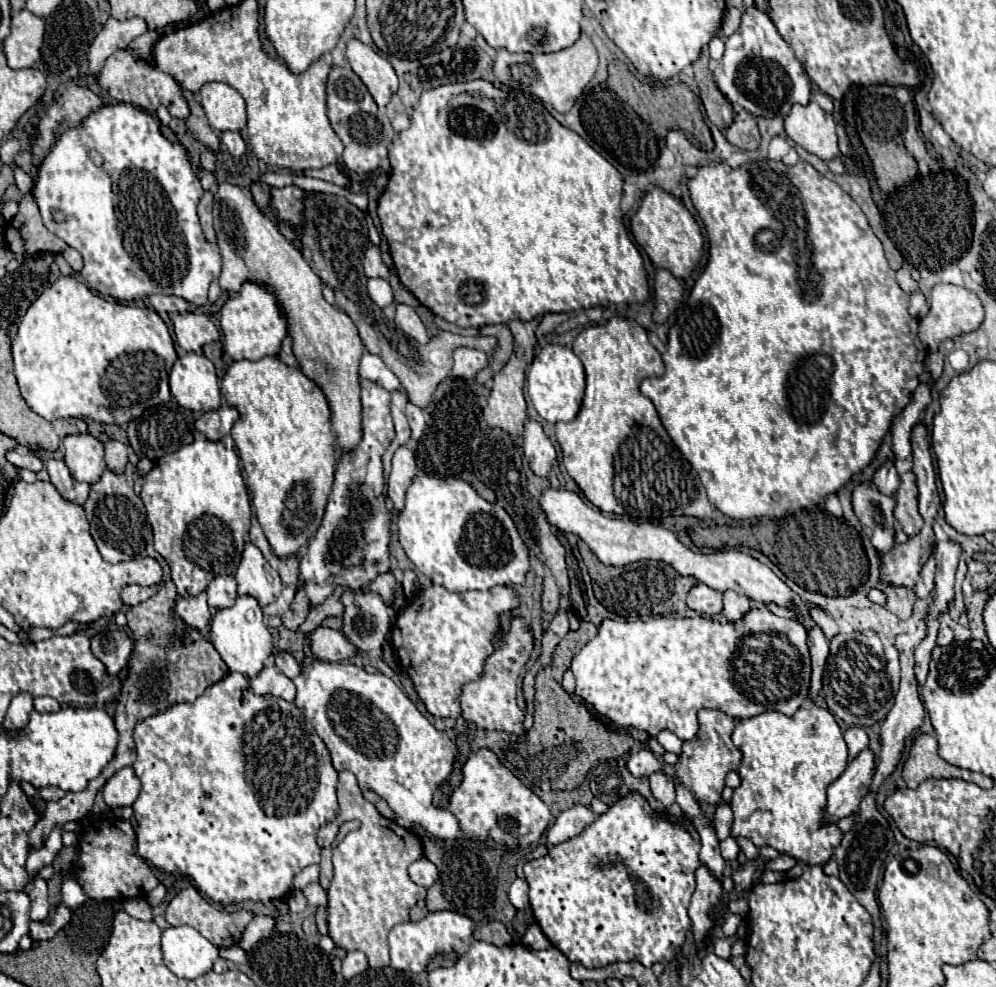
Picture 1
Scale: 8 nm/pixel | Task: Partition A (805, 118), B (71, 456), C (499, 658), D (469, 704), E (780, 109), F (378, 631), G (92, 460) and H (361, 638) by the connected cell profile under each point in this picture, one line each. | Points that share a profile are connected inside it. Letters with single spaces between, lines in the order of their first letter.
A
B G
C D
E
F H

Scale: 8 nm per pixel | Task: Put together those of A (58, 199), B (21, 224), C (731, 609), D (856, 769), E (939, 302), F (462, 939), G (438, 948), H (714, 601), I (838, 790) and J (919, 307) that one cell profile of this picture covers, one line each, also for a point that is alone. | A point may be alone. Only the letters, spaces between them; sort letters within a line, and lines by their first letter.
A
B
C
D I
E
F G
H
J

